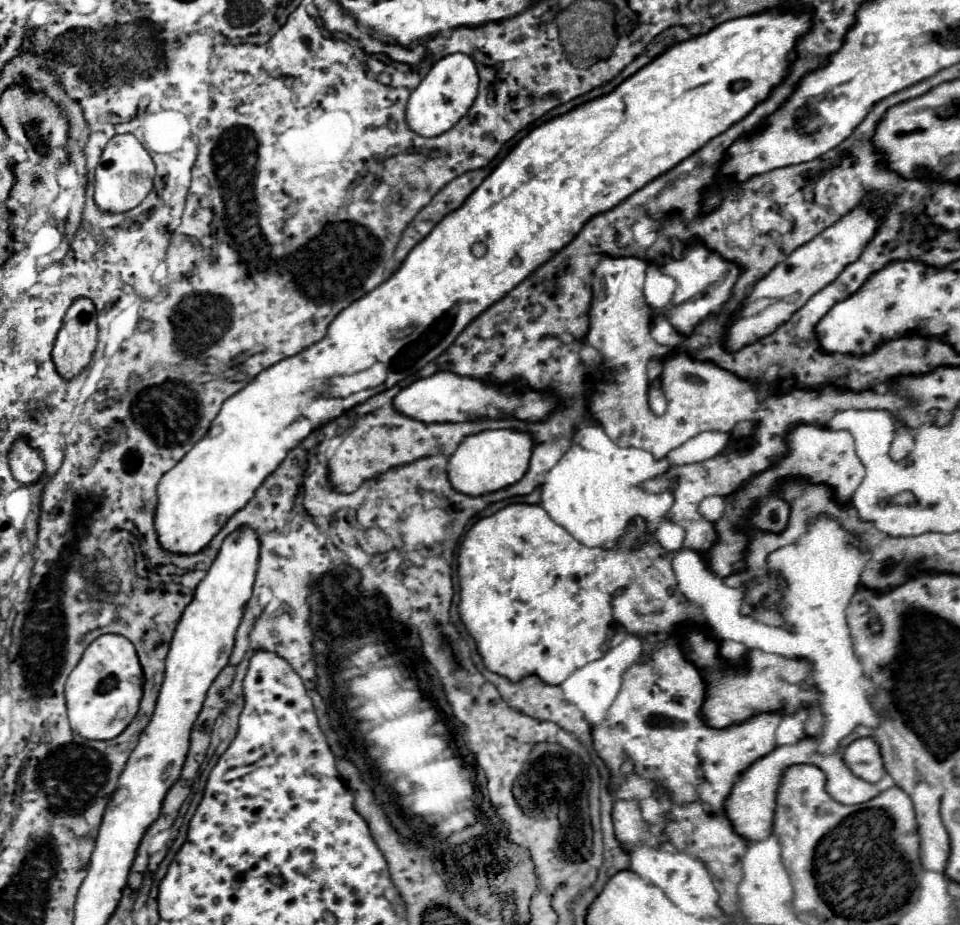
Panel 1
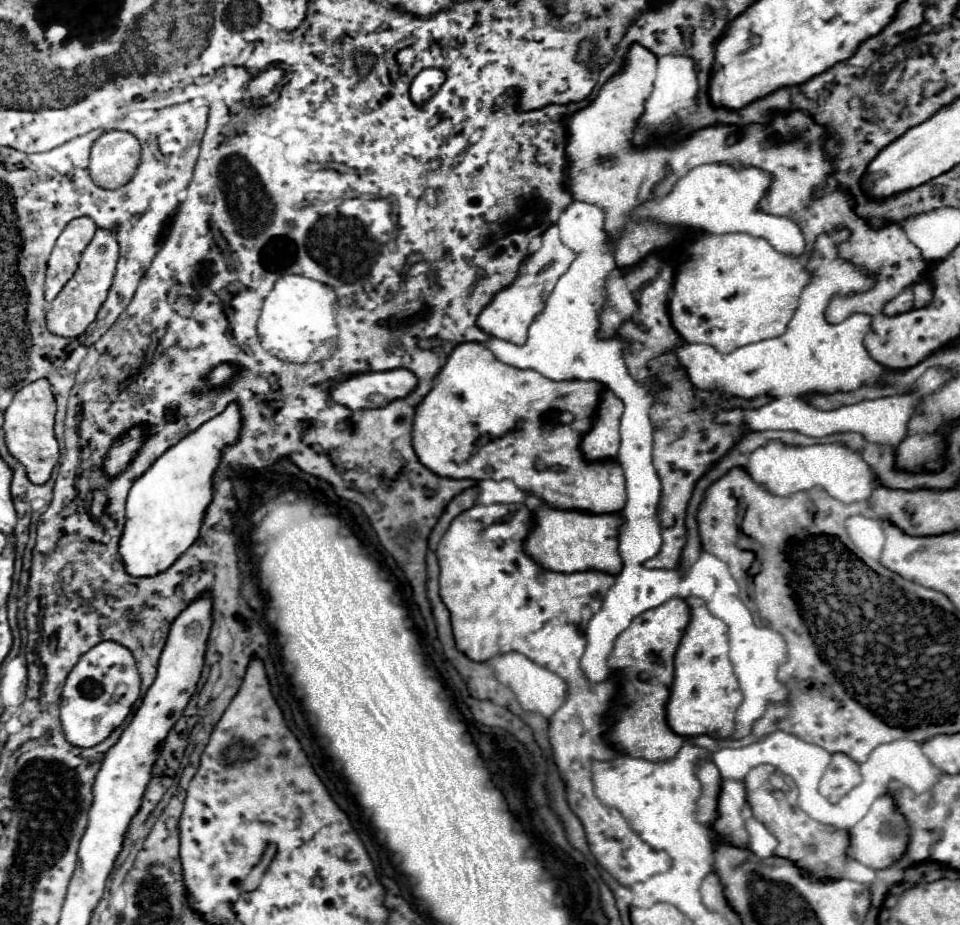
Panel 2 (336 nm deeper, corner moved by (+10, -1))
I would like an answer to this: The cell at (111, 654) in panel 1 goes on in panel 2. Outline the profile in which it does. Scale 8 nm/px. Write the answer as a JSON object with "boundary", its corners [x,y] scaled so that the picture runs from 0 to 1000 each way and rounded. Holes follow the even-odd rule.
{"boundary":[[[107,693],[93,702],[74,723],[64,749],[64,782],[70,801],[78,808],[97,808],[111,799],[134,773],[145,754],[145,728],[136,704],[120,693]]]}

